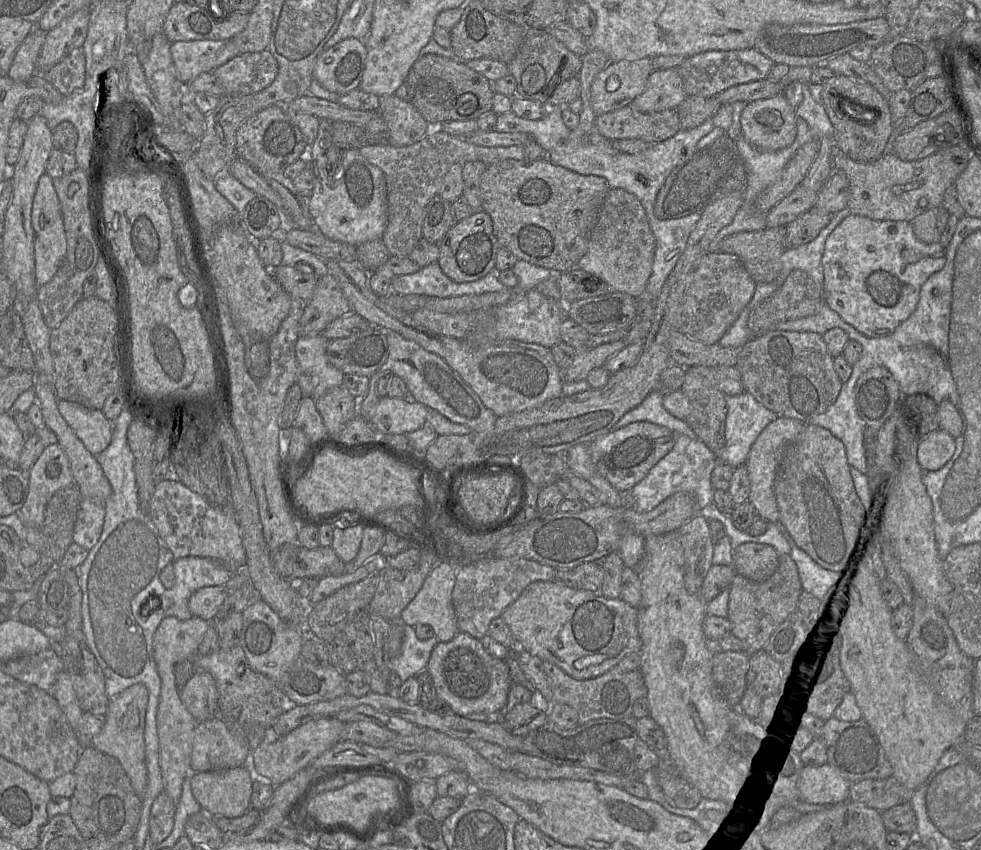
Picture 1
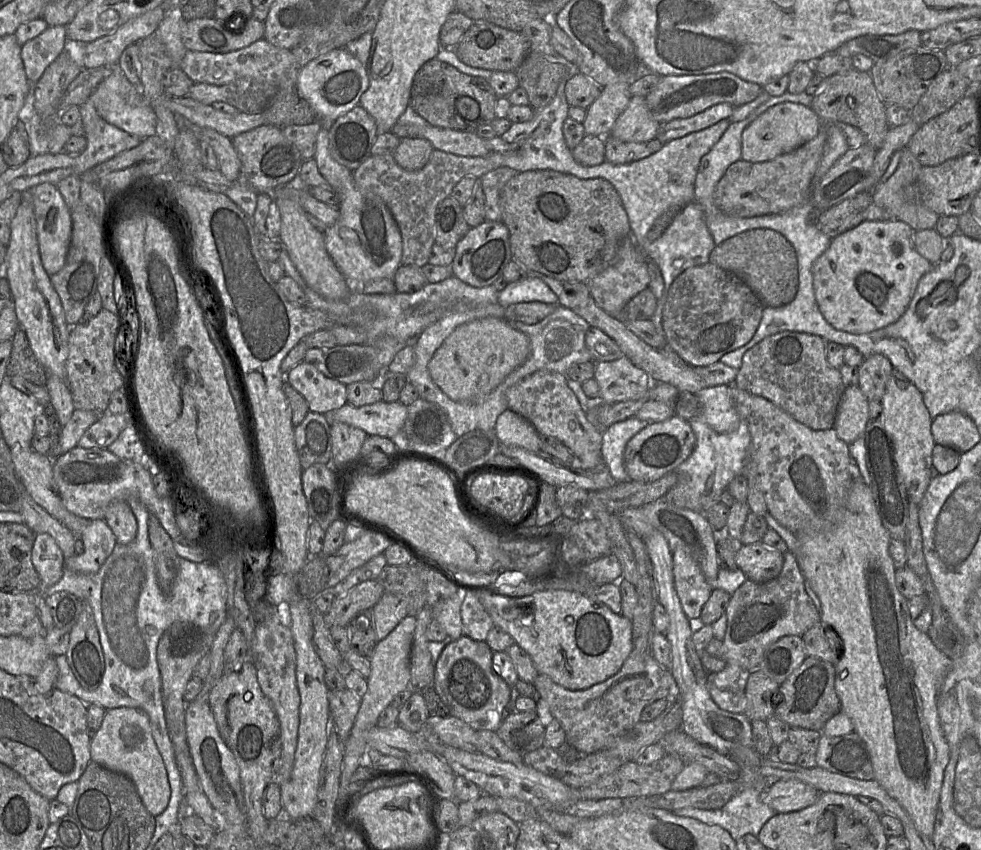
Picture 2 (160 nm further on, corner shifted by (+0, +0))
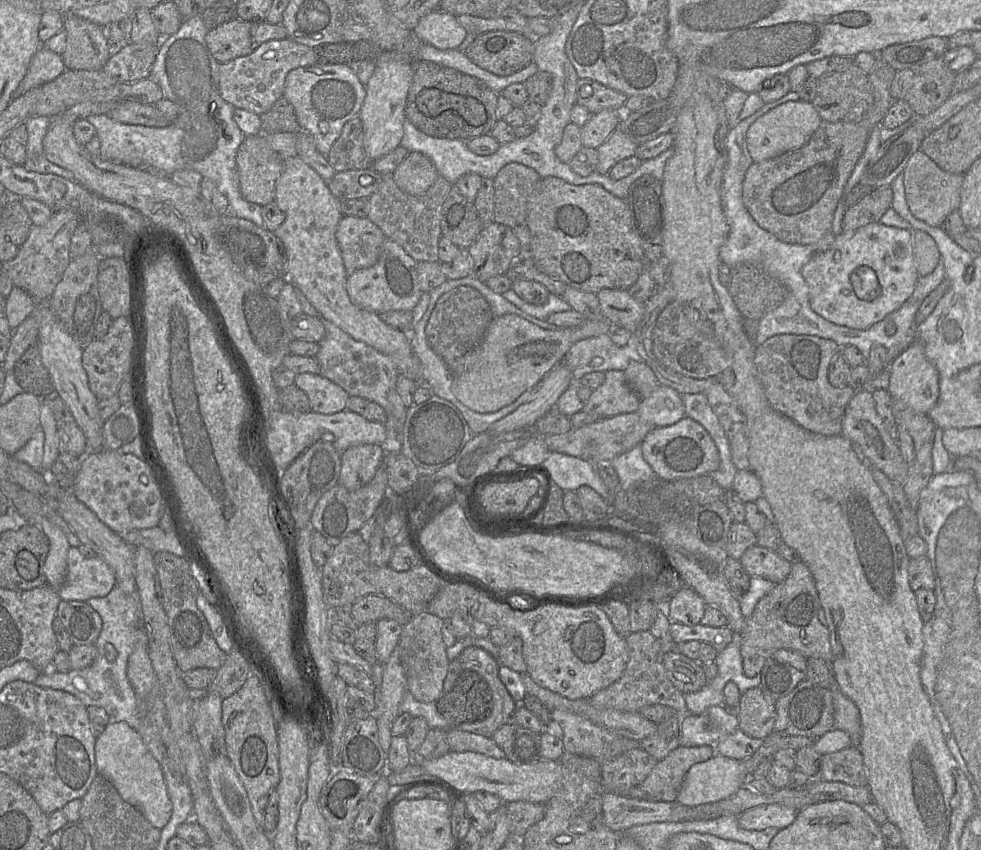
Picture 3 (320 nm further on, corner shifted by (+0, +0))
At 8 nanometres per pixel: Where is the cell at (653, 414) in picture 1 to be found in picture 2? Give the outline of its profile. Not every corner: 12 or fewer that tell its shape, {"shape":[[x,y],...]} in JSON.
{"shape":[[633,416],[602,431],[603,460],[616,483],[628,441],[647,425]]}

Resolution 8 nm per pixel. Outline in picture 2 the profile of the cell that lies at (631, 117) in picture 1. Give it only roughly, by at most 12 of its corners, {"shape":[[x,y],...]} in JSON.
{"shape":[[607,135],[605,160],[627,164],[644,159],[664,146],[623,142]]}

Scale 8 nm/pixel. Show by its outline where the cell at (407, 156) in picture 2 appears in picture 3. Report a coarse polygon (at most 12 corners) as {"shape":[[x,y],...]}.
{"shape":[[409,152],[393,173],[398,188],[426,193],[438,176],[433,162]]}

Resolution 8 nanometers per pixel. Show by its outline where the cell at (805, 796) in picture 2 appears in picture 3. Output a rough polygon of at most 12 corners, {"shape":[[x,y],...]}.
{"shape":[[764,804],[742,812],[742,829],[788,827],[798,811]]}

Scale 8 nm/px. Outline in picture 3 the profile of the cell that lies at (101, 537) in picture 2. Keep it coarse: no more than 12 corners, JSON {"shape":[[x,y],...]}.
{"shape":[[69,548],[62,600],[108,595],[113,570],[99,556]]}

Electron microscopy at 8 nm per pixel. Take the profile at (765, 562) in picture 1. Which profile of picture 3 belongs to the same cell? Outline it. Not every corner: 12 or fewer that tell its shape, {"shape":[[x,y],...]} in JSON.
{"shape":[[757,544],[739,562],[750,577],[775,584],[792,565],[776,552]]}

